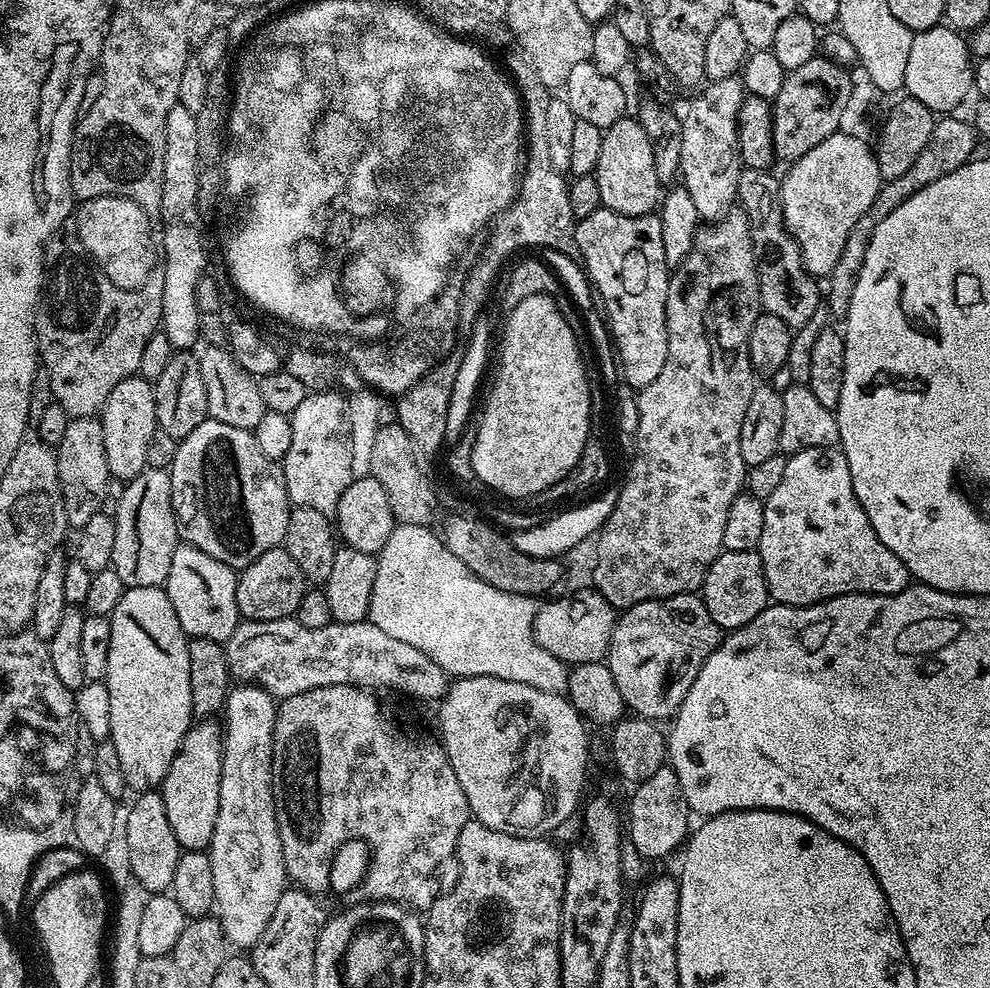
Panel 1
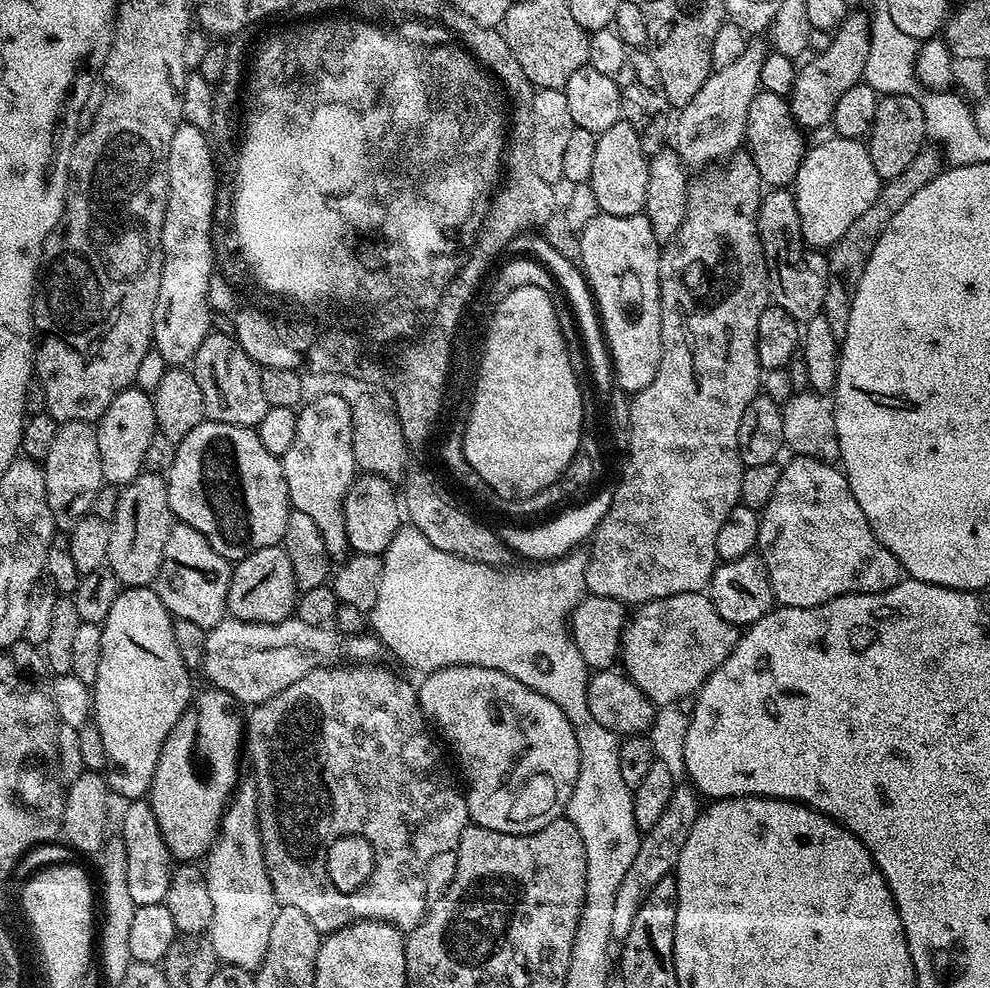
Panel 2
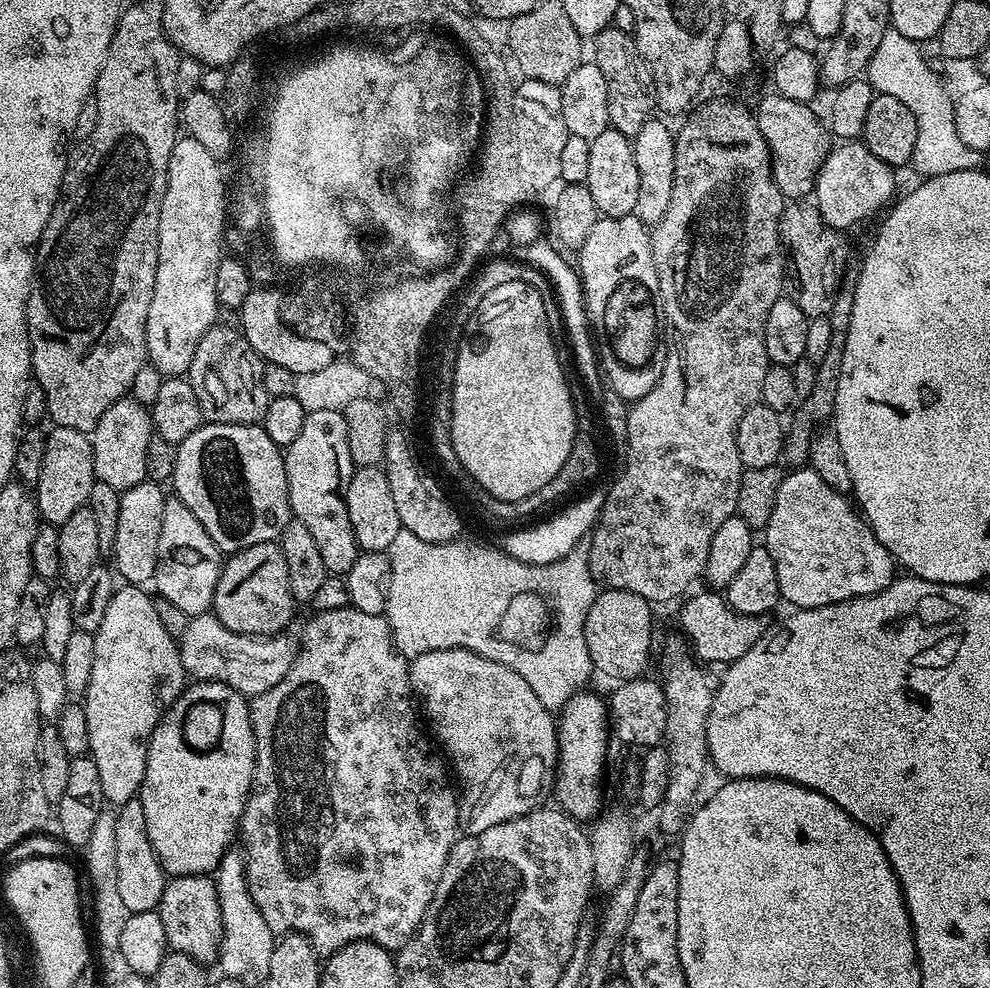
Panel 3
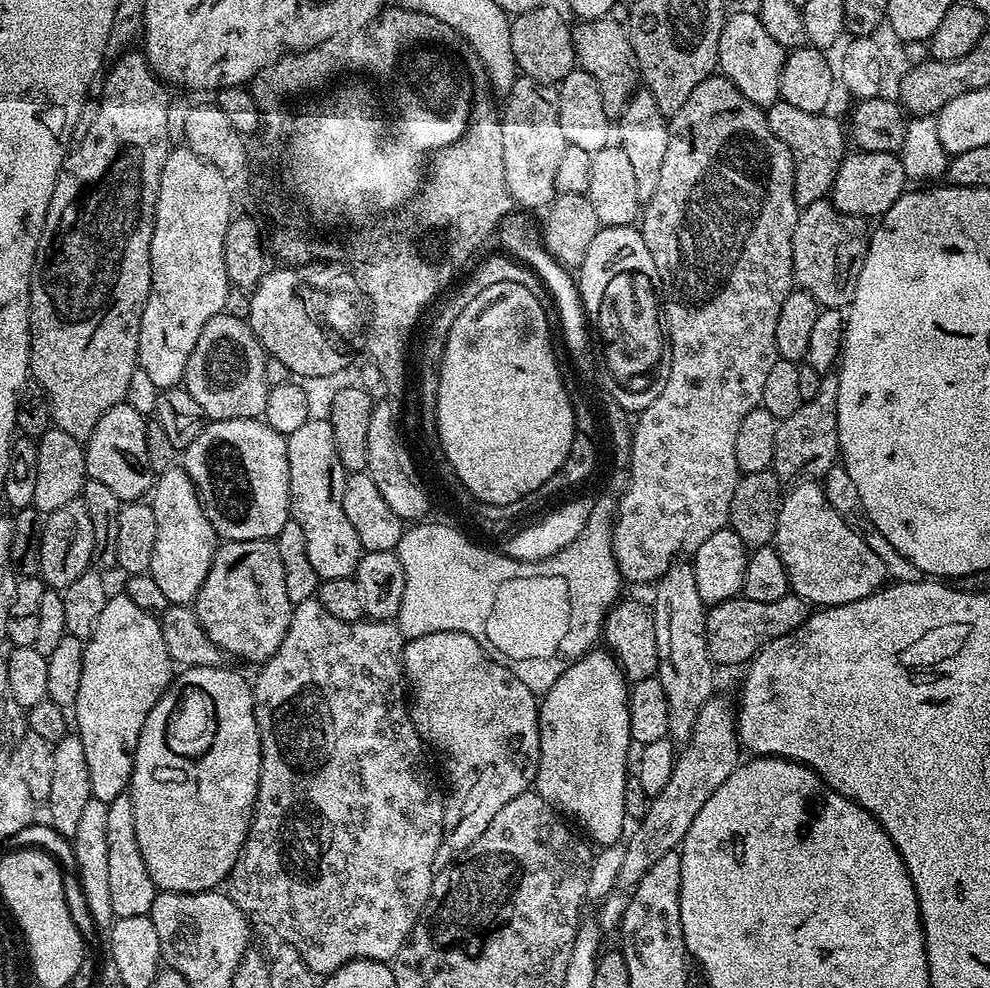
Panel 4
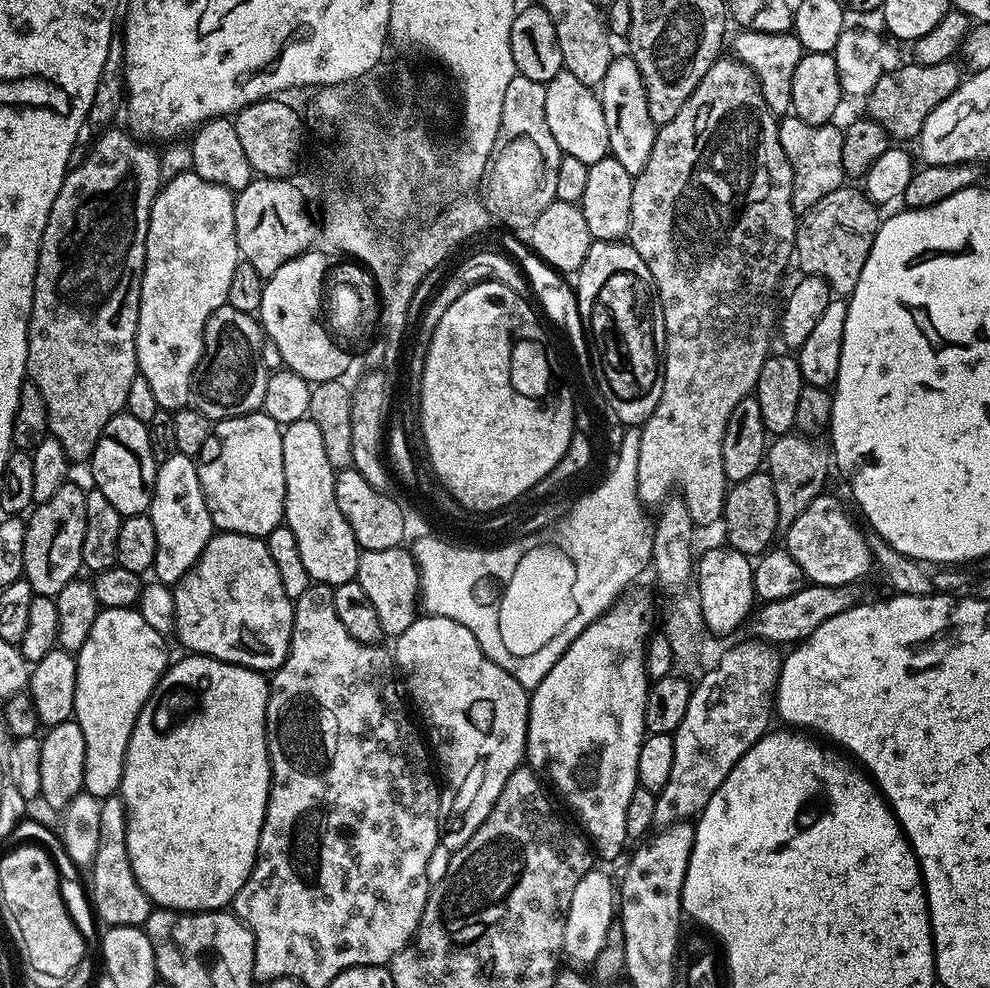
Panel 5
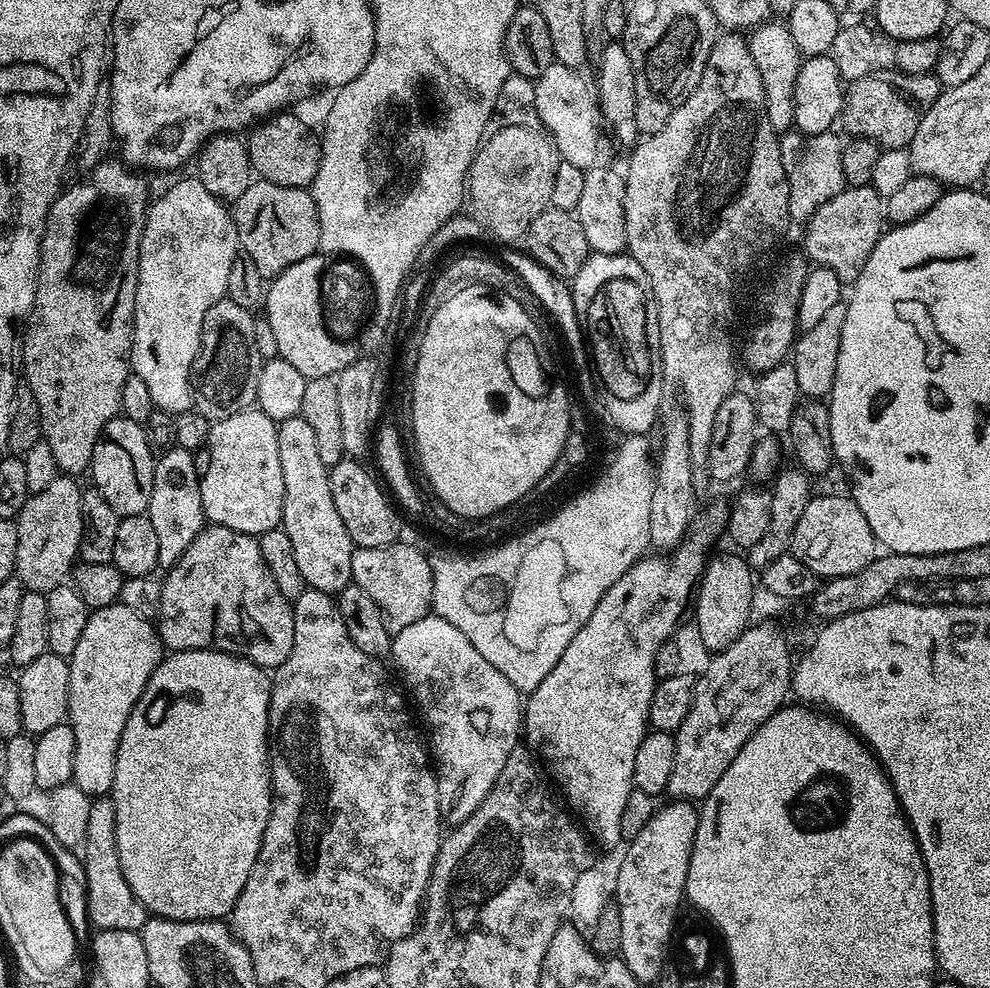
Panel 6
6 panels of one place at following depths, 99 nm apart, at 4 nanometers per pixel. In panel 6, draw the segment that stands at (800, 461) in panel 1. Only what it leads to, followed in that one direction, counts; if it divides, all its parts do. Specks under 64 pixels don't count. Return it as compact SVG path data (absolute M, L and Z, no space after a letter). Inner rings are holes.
M813 495L808 501L806 510L802 510L802 518L798 518L798 526L794 530L791 551L807 568L814 570L814 574L821 578L854 574L865 568L878 555L878 541L870 530L870 522L866 522L866 514L862 514L855 500L847 495L844 496Z

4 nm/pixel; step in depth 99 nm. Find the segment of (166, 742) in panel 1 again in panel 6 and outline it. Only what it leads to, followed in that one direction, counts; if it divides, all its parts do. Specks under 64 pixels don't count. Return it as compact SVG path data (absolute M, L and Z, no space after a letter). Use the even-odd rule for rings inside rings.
M117 602L97 608L89 615L86 630L82 630L82 638L78 638L78 646L74 646L74 654L68 660L68 720L76 739L72 783L87 796L104 798L111 793L126 718L165 655L164 643L153 621L134 614L125 604Z

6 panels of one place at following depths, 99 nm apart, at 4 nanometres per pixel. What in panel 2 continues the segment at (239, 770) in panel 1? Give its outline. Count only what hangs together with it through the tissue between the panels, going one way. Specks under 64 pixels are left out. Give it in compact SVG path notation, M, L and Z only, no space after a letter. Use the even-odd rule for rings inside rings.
M244 779L232 791L232 798L220 820L220 835L208 851L203 865L206 890L210 890L210 903L214 905L214 918L210 918L206 935L221 965L255 970L266 958L266 946L270 946L270 926L274 926L278 901L272 893L272 883L262 854L256 785L251 779Z

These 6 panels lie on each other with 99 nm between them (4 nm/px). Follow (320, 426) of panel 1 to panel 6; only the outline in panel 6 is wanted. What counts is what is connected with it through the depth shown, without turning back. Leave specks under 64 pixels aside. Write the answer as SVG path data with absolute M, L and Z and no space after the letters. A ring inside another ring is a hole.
M291 416L279 421L278 458L282 462L284 479L284 514L282 526L290 534L298 570L302 570L305 585L329 594L339 594L347 584L353 583L352 554L354 545L342 518L334 507L328 481L329 465L318 458L314 430L303 416Z

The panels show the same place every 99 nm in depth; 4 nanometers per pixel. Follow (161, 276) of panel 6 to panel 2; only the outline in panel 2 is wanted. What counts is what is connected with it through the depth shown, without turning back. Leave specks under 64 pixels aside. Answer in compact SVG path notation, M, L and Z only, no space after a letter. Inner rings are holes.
M181 122L174 130L174 138L170 138L168 201L160 239L164 269L152 327L154 350L162 354L170 366L184 366L192 361L198 346L202 346L214 328L214 313L203 296L208 286L208 212L211 212L211 205L212 174L207 148L195 128Z

